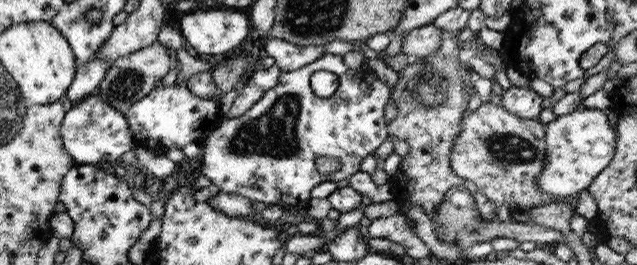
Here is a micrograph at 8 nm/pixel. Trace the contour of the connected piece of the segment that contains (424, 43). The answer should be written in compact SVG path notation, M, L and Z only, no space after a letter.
M433 24L407 32L402 43L402 51L412 58L434 54L441 47L441 30Z

